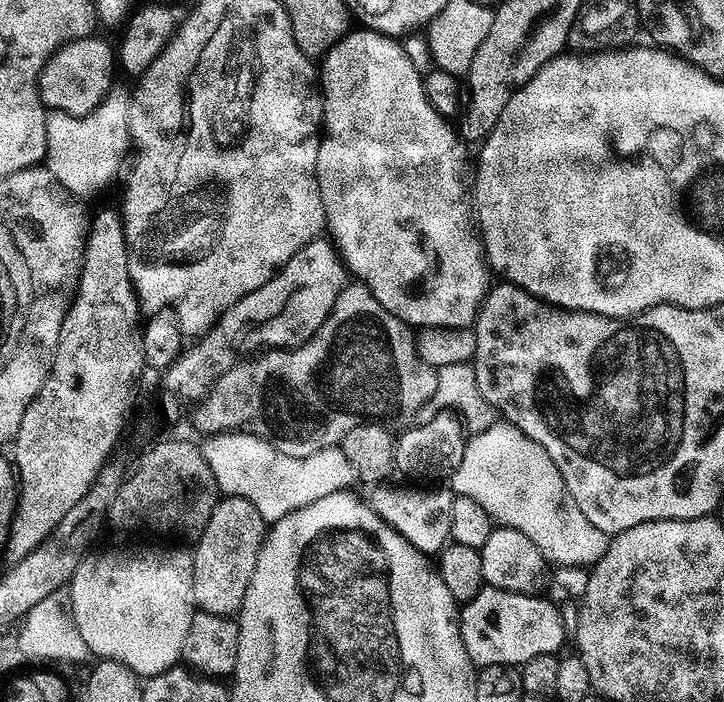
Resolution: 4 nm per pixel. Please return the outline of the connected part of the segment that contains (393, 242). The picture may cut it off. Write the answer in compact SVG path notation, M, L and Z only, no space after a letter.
M371 30L349 31L347 36L341 36L336 41L333 48L329 48L322 57L322 63L318 68L318 83L320 91L324 98L324 123L322 125L322 135L320 137L320 149L318 150L318 166L316 167L316 177L318 178L318 186L320 187L320 197L322 198L322 206L324 207L324 223L326 225L327 235L330 237L335 249L340 254L341 261L349 273L359 283L364 284L374 294L374 298L378 298L378 302L382 302L382 306L386 306L386 310L390 310L390 314L394 314L399 320L404 321L409 326L415 326L417 329L422 328L467 328L476 319L476 315L480 313L480 303L487 296L490 287L490 269L488 267L488 257L484 253L484 241L478 231L477 221L474 219L474 204L470 199L470 164L468 168L468 148L469 145L462 139L459 131L450 125L449 117L444 116L439 110L428 101L426 90L424 89L424 76L422 72L416 69L414 61L408 57L408 52L403 48L399 39L384 36L381 32L373 32Z

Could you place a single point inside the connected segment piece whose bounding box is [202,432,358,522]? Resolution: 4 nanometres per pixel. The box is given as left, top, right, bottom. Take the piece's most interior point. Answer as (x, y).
(246, 466)

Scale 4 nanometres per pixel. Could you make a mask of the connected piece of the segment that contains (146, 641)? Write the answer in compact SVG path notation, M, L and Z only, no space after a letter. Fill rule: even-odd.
M100 552L97 556L85 556L70 581L70 603L78 634L82 634L82 642L86 642L89 653L100 660L118 662L140 678L157 676L177 667L194 611L189 564L187 555L167 556L164 552L157 556L152 552L145 556L127 556L124 552Z

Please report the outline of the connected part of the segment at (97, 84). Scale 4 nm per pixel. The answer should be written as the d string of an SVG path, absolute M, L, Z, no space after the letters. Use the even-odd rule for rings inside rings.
M93 34L66 41L44 63L36 90L40 93L40 101L44 103L45 109L66 112L71 116L84 116L104 100L114 82L114 48L106 41L99 40L98 36Z

